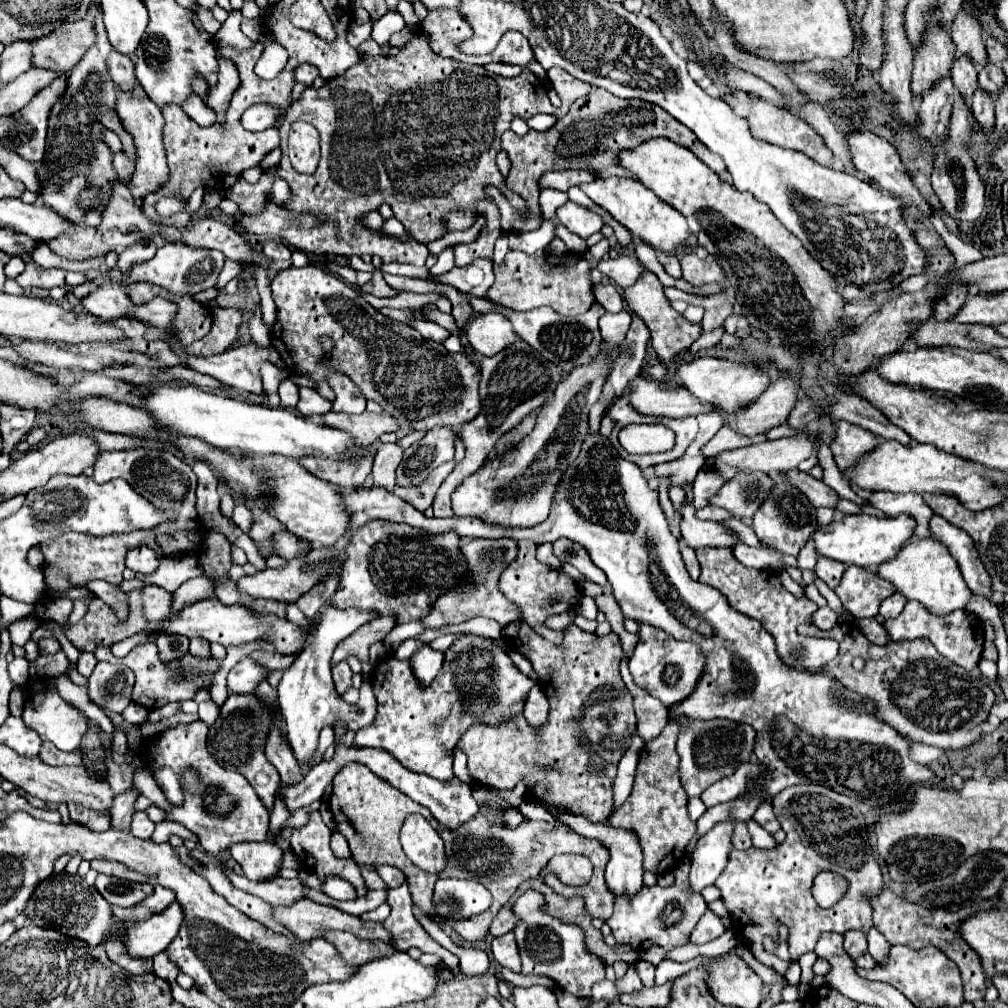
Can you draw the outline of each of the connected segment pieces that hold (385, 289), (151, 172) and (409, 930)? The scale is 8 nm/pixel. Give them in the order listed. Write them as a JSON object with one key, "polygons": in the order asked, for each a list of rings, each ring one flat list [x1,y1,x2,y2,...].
{"polygons":[[[373,259,373,279,369,281,369,283,365,283,363,287,361,287,361,291,365,291,365,293,371,293,371,295,375,295,375,297,393,297,393,295,397,295,397,291,393,289,393,287,389,287,387,283,385,283,385,279,383,279,383,271,381,271,381,259]],[[115,87,115,89,117,89,117,115,121,117,125,129,135,137,135,145,137,145,137,167,131,177,131,193,133,197,145,197,147,193,159,189,169,175,165,149,161,141,163,115,161,115,161,109,149,99,143,87,135,87,133,91,123,91,121,87]],[[407,881,397,889,389,889,386,902,391,905,391,915,383,921,383,927,391,933,397,951,407,951,409,947,417,947,423,953,433,953,441,957,443,963,447,963,451,969,455,969,455,973,459,973,459,957,443,949,435,939,431,939,431,935,415,919,413,915,415,903,411,901]]]}

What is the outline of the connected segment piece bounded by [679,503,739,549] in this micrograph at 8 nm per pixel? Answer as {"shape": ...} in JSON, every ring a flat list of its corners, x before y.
{"shape":[[683,505,679,509,681,513,681,535,685,543,693,549,697,547,735,547,739,543,739,537,727,529,721,523,711,523,711,521,701,521,695,517,695,507]]}

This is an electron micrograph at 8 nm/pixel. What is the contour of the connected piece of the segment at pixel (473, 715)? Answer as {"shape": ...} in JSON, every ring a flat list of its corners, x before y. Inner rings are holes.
{"shape":[[467,635,455,641,453,647,445,651,445,663,443,669,437,673,437,677,431,681,431,685,421,685,411,669,411,661,399,661,395,655,383,657,373,673,371,673,371,683,373,683,373,693,377,697,377,717,375,721,359,729,355,735,355,747,381,747,389,751,397,761,403,763,409,771,423,773,429,777,435,777,439,781,451,781,455,779,453,775,453,765,451,765,451,755,453,749,461,737,461,733,467,731,469,725,475,721,479,723,499,723,501,719,509,719,517,713,523,711,523,703,527,699,529,689,533,687,533,679,523,675,509,655,491,645,491,641,483,641,475,635]]}

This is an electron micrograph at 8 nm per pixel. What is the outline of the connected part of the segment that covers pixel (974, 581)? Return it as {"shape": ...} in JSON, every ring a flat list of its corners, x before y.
{"shape":[[935,515,929,525,931,525,933,537,949,547,949,553,955,557,969,589,973,593,981,593,981,595,991,597,989,575,987,575,987,571,985,571,985,567,975,551,973,539,969,539,969,535,965,535,965,531,953,527,949,521,945,521,939,515]]}

